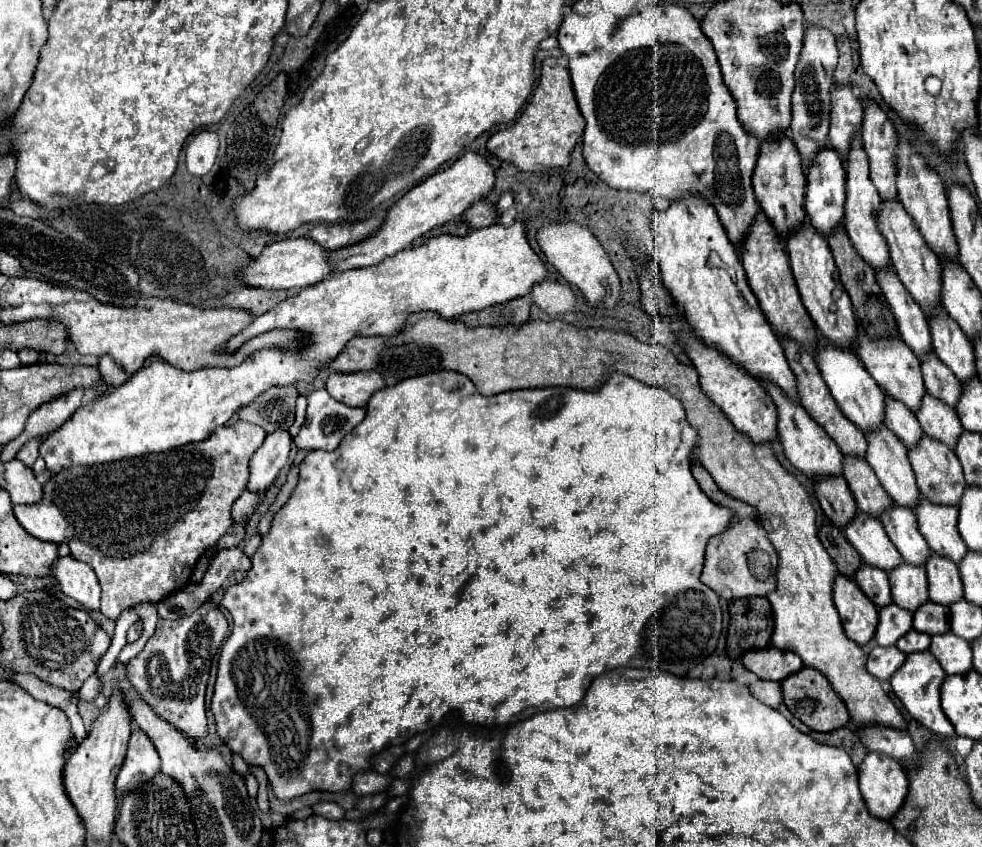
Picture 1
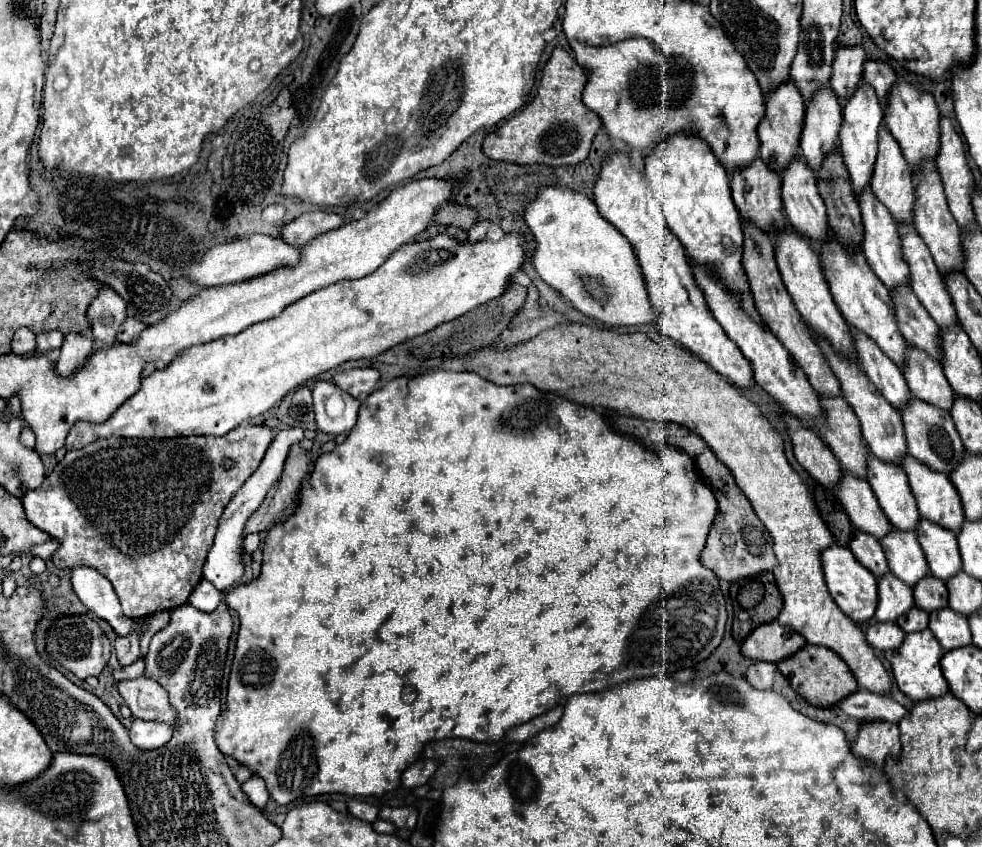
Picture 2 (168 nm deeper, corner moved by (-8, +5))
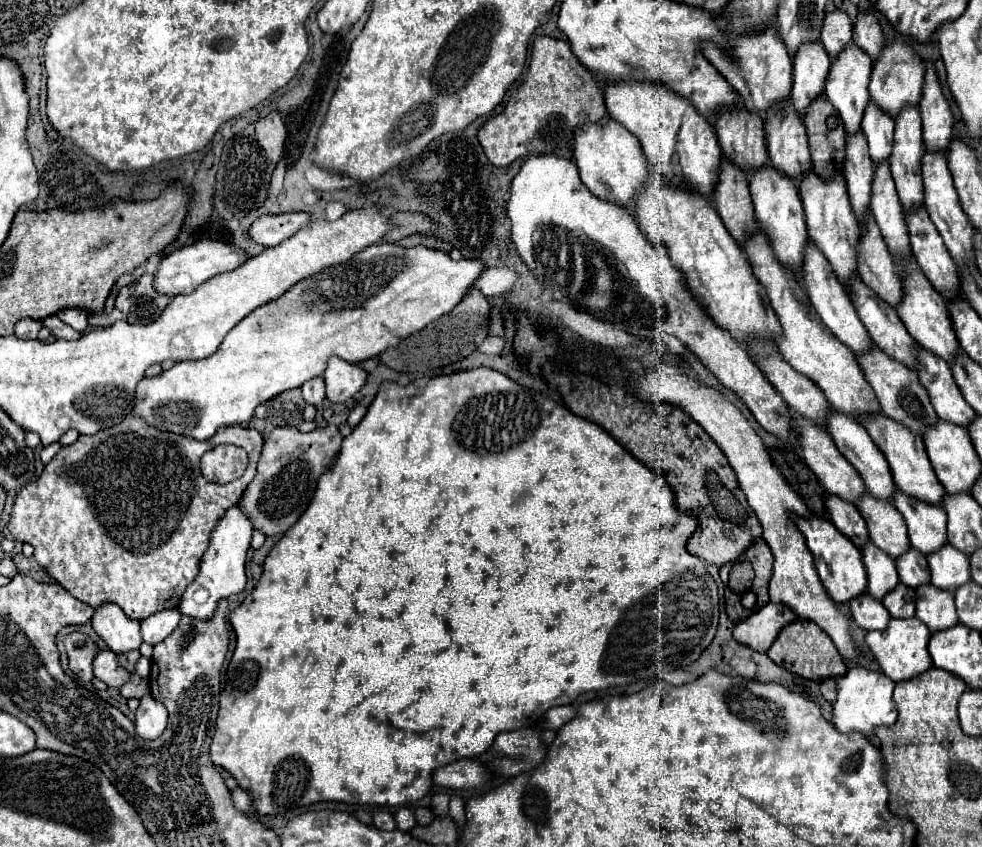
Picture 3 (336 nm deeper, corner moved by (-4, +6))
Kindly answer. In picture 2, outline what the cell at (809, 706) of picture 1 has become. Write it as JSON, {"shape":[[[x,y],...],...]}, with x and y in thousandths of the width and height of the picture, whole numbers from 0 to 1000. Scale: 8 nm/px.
{"shape":[[[823,759],[809,773],[790,783],[790,787],[802,802],[802,806],[809,811],[809,816],[813,816],[821,828],[835,832],[835,835],[845,835],[845,832],[853,830],[855,825],[859,825],[862,821],[866,821],[866,816],[874,813],[872,799],[866,795],[866,787],[855,778],[853,771],[849,771],[847,766],[837,764],[837,762]]]}

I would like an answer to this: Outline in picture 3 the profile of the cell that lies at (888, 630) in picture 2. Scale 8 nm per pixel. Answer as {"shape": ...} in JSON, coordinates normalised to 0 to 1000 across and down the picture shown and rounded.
{"shape":[[[880,701],[878,706],[872,706],[870,711],[866,711],[866,720],[868,720],[868,730],[870,734],[880,741],[882,746],[886,744],[902,744],[904,734],[906,734],[906,725],[904,720],[898,715],[898,711],[886,706],[884,701]]]}

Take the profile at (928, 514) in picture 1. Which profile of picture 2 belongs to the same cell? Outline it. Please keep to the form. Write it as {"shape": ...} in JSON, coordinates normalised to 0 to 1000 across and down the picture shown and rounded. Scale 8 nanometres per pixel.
{"shape":[[[925,535],[919,542],[919,554],[925,561],[925,570],[933,587],[937,608],[976,629],[976,622],[980,622],[982,615],[982,603],[976,580],[967,566],[927,540]]]}

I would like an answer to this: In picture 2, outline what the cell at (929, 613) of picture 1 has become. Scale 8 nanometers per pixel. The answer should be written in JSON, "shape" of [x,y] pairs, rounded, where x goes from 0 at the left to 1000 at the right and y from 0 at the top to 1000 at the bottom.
{"shape":[[[943,679],[931,691],[931,712],[941,721],[963,717],[963,691],[951,679]]]}

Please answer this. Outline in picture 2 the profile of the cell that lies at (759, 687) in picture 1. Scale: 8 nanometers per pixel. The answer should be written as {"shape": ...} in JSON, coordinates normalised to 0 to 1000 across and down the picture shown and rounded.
{"shape":[[[770,780],[762,787],[760,792],[760,802],[766,811],[772,813],[786,813],[786,804],[788,804],[788,795],[790,795],[790,785],[788,783],[780,783],[780,780]]]}

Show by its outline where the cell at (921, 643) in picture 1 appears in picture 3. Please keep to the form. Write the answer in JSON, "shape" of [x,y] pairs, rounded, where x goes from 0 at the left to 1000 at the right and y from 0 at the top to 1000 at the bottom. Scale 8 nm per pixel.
{"shape":[[[914,689],[912,697],[908,697],[900,708],[898,713],[902,715],[902,720],[906,723],[908,730],[931,730],[933,725],[933,699],[927,697],[925,692],[919,692]]]}

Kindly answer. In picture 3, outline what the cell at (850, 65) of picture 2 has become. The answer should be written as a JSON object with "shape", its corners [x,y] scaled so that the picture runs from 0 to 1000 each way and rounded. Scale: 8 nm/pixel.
{"shape":[[[847,12],[839,21],[837,54],[849,71],[864,52],[868,52],[868,26],[857,12]]]}

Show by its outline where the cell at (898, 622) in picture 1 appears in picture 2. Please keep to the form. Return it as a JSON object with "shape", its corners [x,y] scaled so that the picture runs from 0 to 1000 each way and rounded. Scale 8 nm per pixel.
{"shape":[[[902,677],[894,684],[894,717],[890,728],[894,733],[912,733],[931,714],[929,693],[919,688],[910,677]]]}

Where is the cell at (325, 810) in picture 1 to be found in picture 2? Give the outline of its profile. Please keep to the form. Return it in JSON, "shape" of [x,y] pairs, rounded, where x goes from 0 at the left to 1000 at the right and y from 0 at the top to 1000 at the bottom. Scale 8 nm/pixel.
{"shape":[[[360,943],[354,948],[354,955],[360,965],[369,967],[369,969],[375,969],[375,972],[381,972],[385,967],[385,953],[379,950],[379,948],[373,948],[369,943]]]}

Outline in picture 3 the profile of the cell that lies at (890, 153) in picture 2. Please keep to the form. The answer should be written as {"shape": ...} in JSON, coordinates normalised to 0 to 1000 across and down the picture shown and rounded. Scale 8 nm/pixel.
{"shape":[[[886,120],[878,139],[878,156],[884,165],[888,191],[892,196],[904,191],[910,170],[910,142]]]}

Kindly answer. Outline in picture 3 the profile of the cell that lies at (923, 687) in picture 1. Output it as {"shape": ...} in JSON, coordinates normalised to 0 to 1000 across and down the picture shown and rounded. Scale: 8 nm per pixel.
{"shape":[[[908,730],[900,746],[884,746],[882,758],[884,758],[890,777],[894,779],[896,789],[900,791],[900,796],[904,800],[908,800],[910,805],[921,805],[921,803],[927,803],[927,800],[933,800],[933,798],[945,793],[951,786],[949,777],[945,772],[947,751],[949,749],[947,749],[945,739],[941,739],[941,734],[937,734],[935,730],[923,730],[923,732]]]}

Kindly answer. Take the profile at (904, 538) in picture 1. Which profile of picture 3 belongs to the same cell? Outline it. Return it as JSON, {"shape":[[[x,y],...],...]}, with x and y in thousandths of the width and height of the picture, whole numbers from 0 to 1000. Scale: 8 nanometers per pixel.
{"shape":[[[849,486],[849,489],[845,491],[843,505],[845,505],[843,510],[845,510],[851,529],[862,538],[862,543],[864,543],[864,545],[874,555],[874,560],[878,562],[878,567],[880,567],[880,571],[882,571],[882,579],[884,579],[890,588],[894,588],[894,590],[904,590],[904,593],[908,593],[908,583],[910,583],[914,576],[910,574],[910,567],[906,564],[906,550],[904,550],[904,545],[902,545],[900,536],[890,527],[890,519],[886,517],[886,512],[882,512],[882,505],[880,505],[874,496],[864,494],[864,491],[855,489],[855,486]]]}

